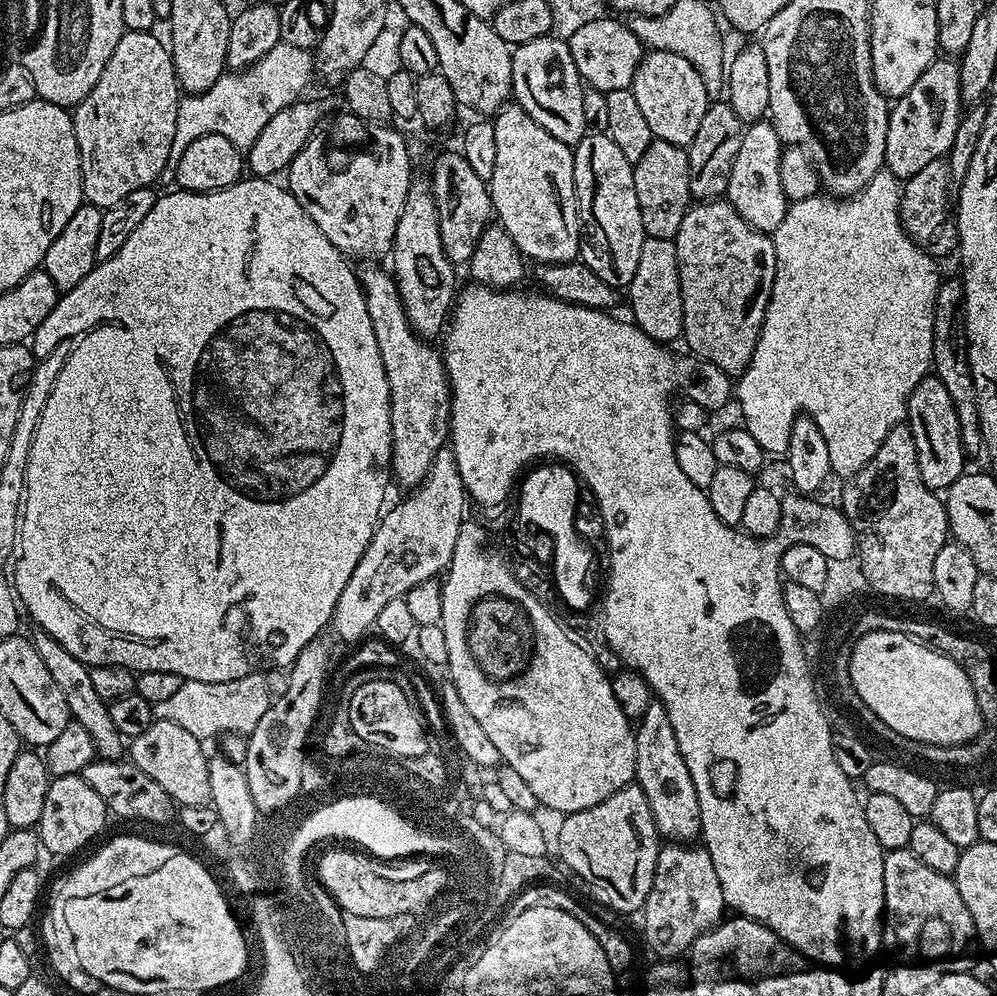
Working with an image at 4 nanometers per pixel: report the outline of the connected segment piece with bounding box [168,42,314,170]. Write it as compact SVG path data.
M278 43L270 54L264 54L248 68L225 71L210 90L188 94L178 106L178 122L174 122L174 142L170 146L168 168L174 170L182 162L182 150L206 134L222 134L241 150L250 149L274 114L301 99L312 80L314 56L307 48Z

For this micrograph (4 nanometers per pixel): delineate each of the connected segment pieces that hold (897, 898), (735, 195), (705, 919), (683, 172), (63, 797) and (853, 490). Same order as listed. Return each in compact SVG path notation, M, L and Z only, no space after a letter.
M893 848L884 853L884 935L883 943L888 944L901 956L901 961L912 966L931 966L941 972L972 972L972 963L978 953L976 927L970 918L970 910L966 910L966 902L962 902L962 894L958 894L958 886L952 876L938 874L938 870L930 870L930 866L922 866L918 858L907 848Z
M770 122L749 123L744 129L742 147L734 158L734 170L730 170L726 199L759 232L776 232L778 226L782 226L782 218L786 218L788 213L790 202L782 190L782 178L778 170L781 151L782 141Z
M668 842L658 854L658 862L654 866L654 882L650 886L649 897L644 902L646 916L642 937L656 958L680 958L691 949L694 941L721 923L726 916L726 905L722 898L722 886L718 882L718 873L714 870L714 862L710 862L710 854L703 846L689 846L684 842Z
M653 139L652 144L646 146L646 154L638 158L632 173L634 194L638 194L638 210L642 210L645 237L675 241L678 226L682 226L682 218L686 218L692 200L687 151L679 144Z
M83 775L78 776L52 776L48 781L46 790L46 803L42 805L42 818L38 825L38 835L45 853L53 852L56 856L68 856L79 848L84 848L104 828L104 823L110 820L110 813L106 802L98 798L98 793L86 782Z
M907 422L896 424L890 430L890 434L886 434L886 438L882 442L882 446L878 446L878 454L874 454L874 458L870 458L870 462L866 462L866 466L862 466L862 470L858 470L852 476L847 477L843 481L844 489L840 492L839 507L846 514L846 518L854 526L858 526L858 557L860 560L862 574L865 575L869 589L874 593L881 592L884 596L893 596L896 600L924 600L929 595L933 595L934 589L932 579L934 578L934 558L938 558L938 550L942 550L944 544L949 543L950 533L948 530L948 511L944 508L944 500L941 499L933 489L926 486L926 482L922 482L922 474L918 471L918 450L914 446L914 434L910 430Z

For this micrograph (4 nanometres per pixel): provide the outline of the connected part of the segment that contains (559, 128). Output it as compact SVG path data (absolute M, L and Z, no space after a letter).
M549 34L517 45L512 53L511 76L515 103L552 137L572 148L588 134L582 105L585 87L565 39Z

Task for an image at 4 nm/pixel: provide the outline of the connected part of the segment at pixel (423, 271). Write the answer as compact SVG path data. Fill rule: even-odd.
M414 182L406 194L406 206L402 206L402 218L398 218L398 230L394 230L390 271L396 279L398 294L406 310L406 318L412 329L424 340L435 341L445 331L458 295L458 279L455 264L442 246L442 234L438 230L438 210L427 183Z

